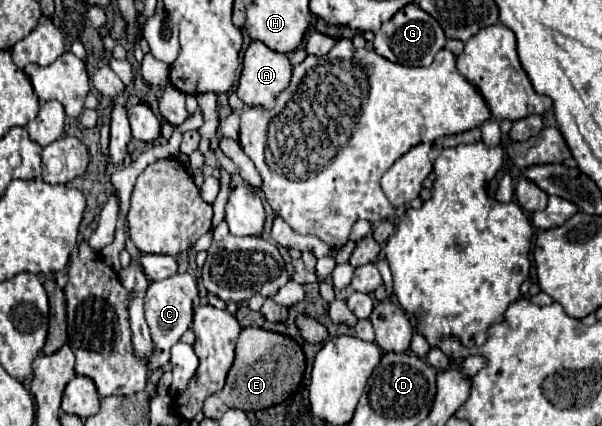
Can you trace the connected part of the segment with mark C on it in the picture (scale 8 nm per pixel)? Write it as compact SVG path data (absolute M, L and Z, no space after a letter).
M179 273L175 277L155 281L149 285L147 297L145 297L145 319L147 319L153 343L157 345L159 353L165 353L169 357L171 347L191 327L195 297L197 297L197 283L195 283L195 275L191 275L191 273Z

